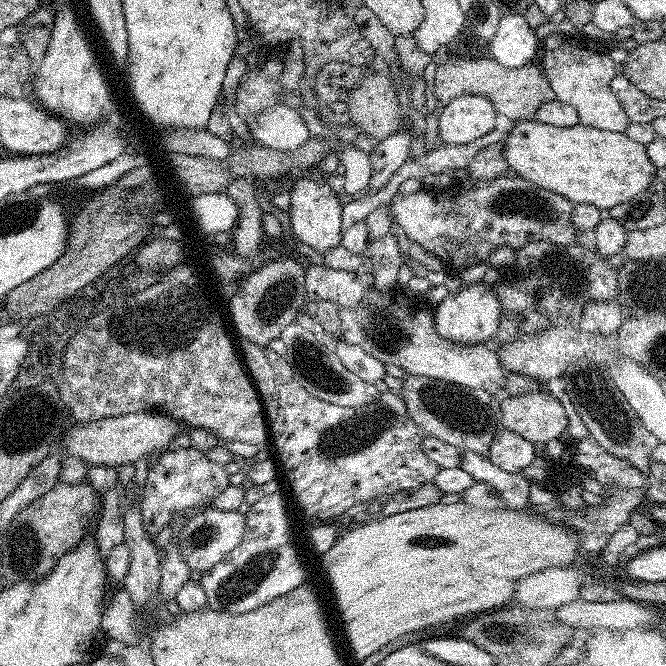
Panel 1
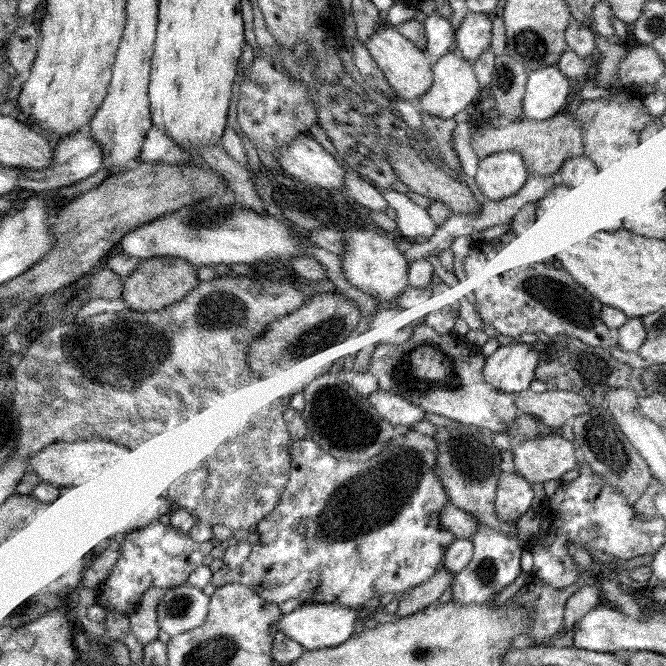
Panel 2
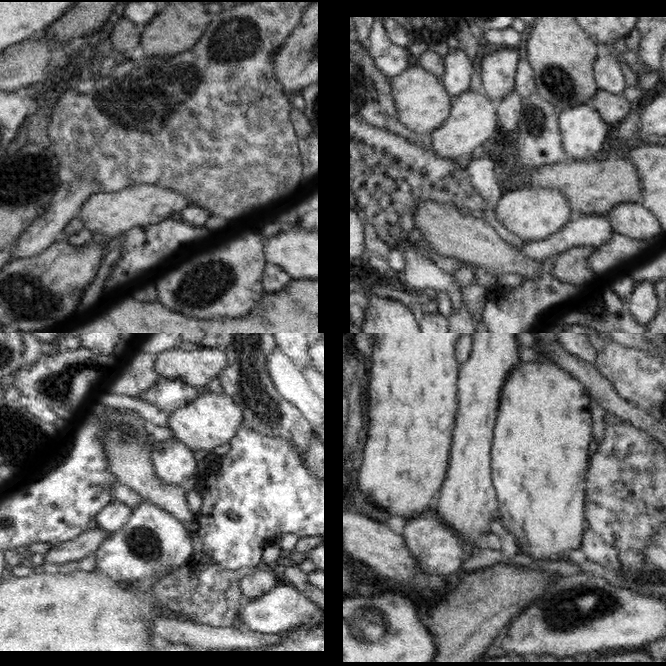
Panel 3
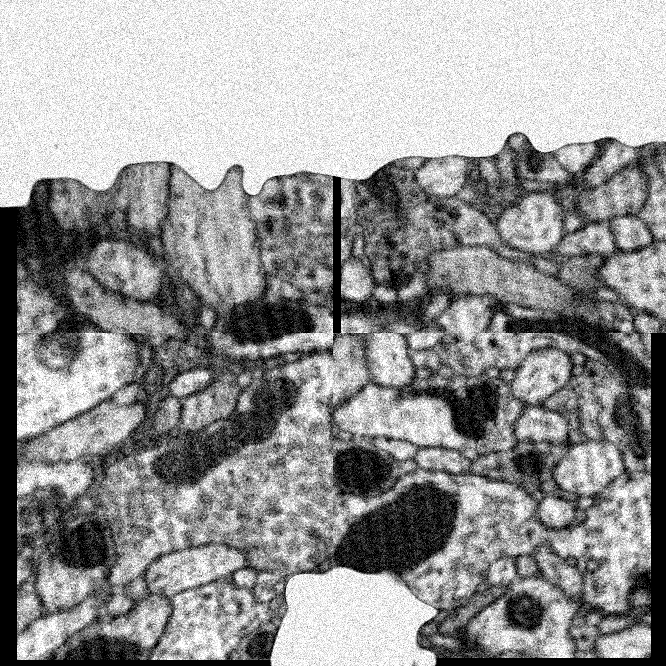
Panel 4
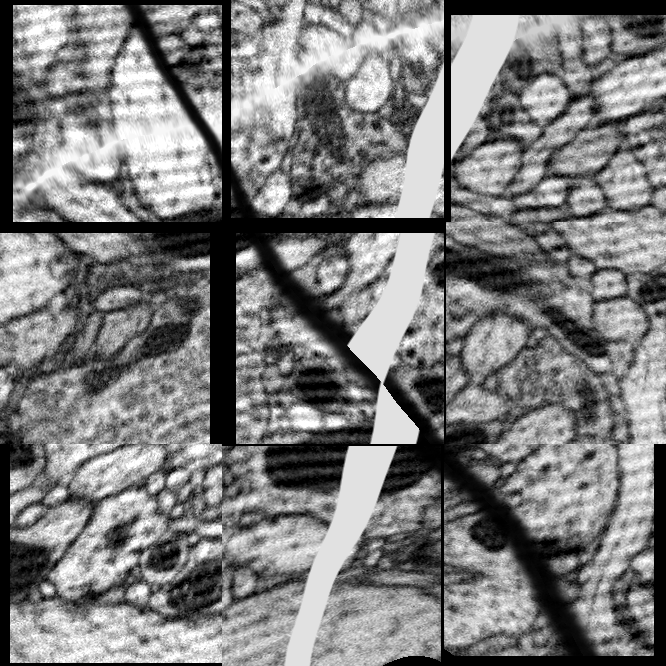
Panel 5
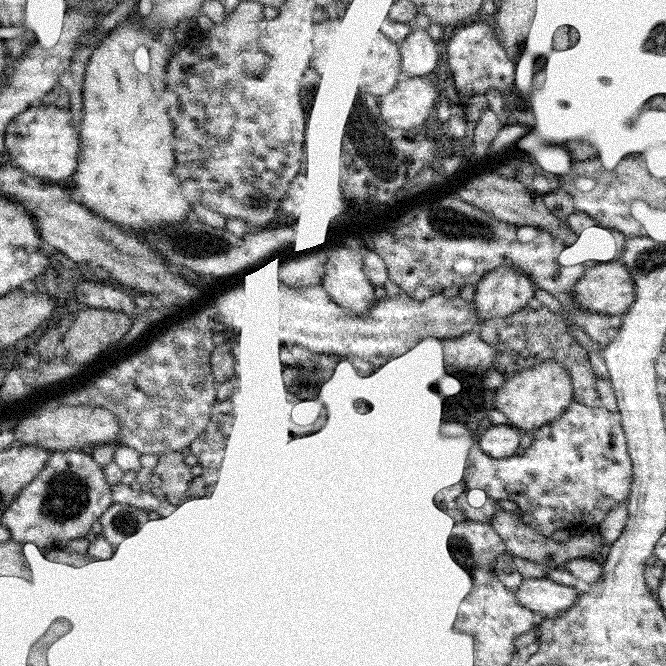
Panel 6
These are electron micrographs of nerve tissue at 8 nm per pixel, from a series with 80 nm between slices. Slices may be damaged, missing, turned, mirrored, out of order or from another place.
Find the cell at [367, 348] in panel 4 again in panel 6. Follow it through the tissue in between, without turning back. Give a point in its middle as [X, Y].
[345, 283]

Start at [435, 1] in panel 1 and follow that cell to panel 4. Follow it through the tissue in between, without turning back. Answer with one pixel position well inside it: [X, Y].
[442, 175]

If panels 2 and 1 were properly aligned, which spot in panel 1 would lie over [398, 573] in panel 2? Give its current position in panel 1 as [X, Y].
[386, 484]

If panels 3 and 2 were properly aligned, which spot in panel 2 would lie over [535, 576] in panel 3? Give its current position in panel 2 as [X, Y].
[173, 183]

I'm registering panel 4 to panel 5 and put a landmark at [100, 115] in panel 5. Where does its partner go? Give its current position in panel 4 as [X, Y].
[160, 226]

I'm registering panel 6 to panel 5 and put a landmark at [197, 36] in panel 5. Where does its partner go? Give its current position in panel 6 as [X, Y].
[197, 18]

